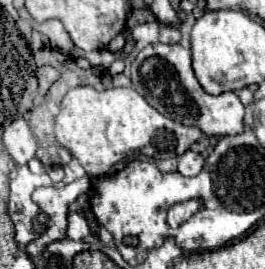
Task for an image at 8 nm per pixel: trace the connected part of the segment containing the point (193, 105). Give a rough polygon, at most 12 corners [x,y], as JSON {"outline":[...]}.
{"outline":[[149,44],[133,88],[161,114],[207,136],[239,134],[235,92],[207,94],[191,50]]}

